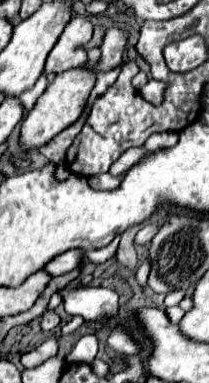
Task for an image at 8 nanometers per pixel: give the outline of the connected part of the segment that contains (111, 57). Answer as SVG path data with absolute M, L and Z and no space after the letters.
M108 28L102 40L102 56L98 62L86 62L84 66L94 70L96 74L100 72L110 72L118 66L124 64L124 50L126 50L126 32L118 28Z

